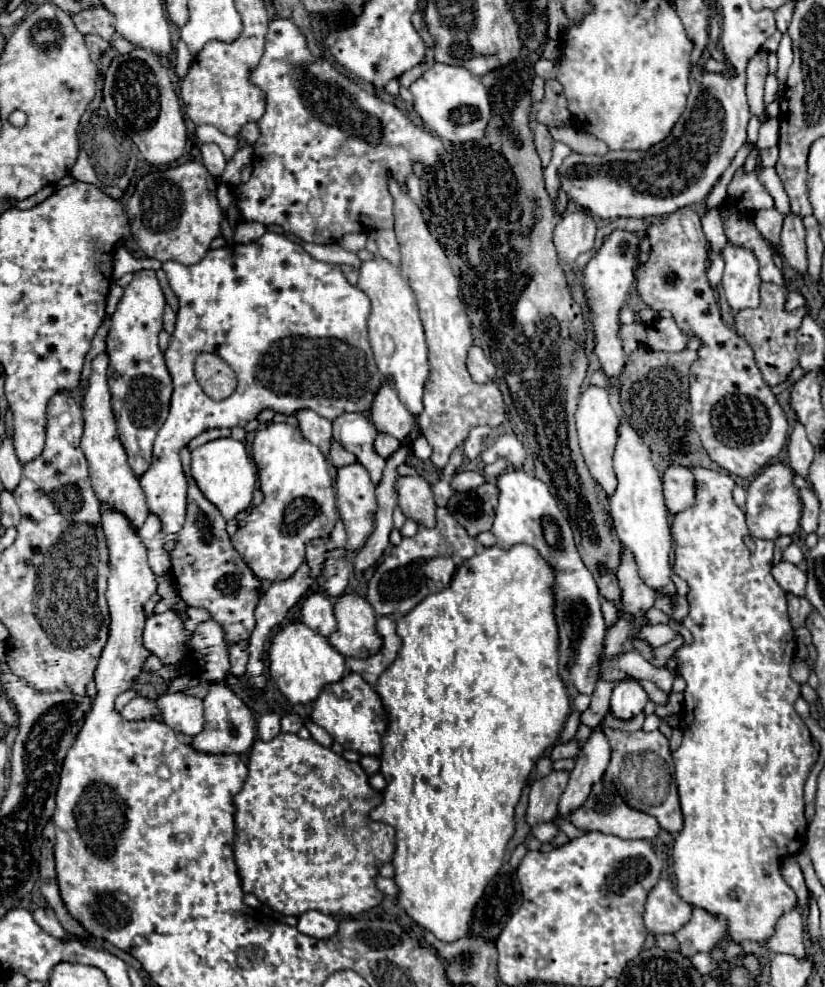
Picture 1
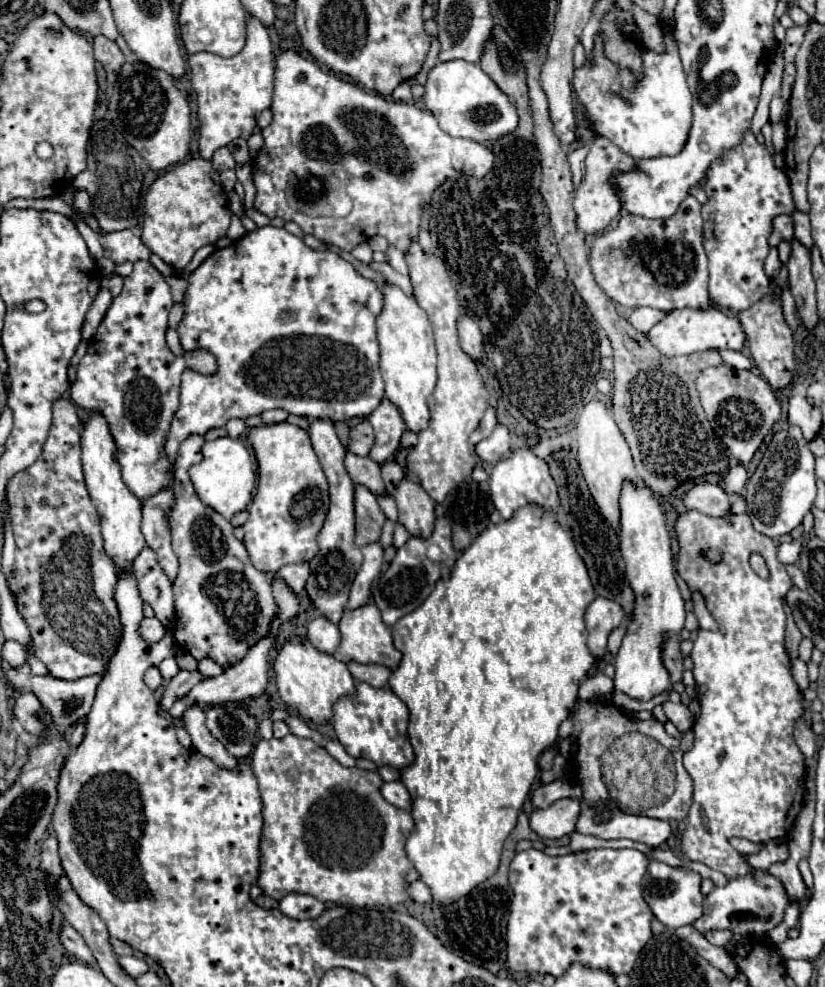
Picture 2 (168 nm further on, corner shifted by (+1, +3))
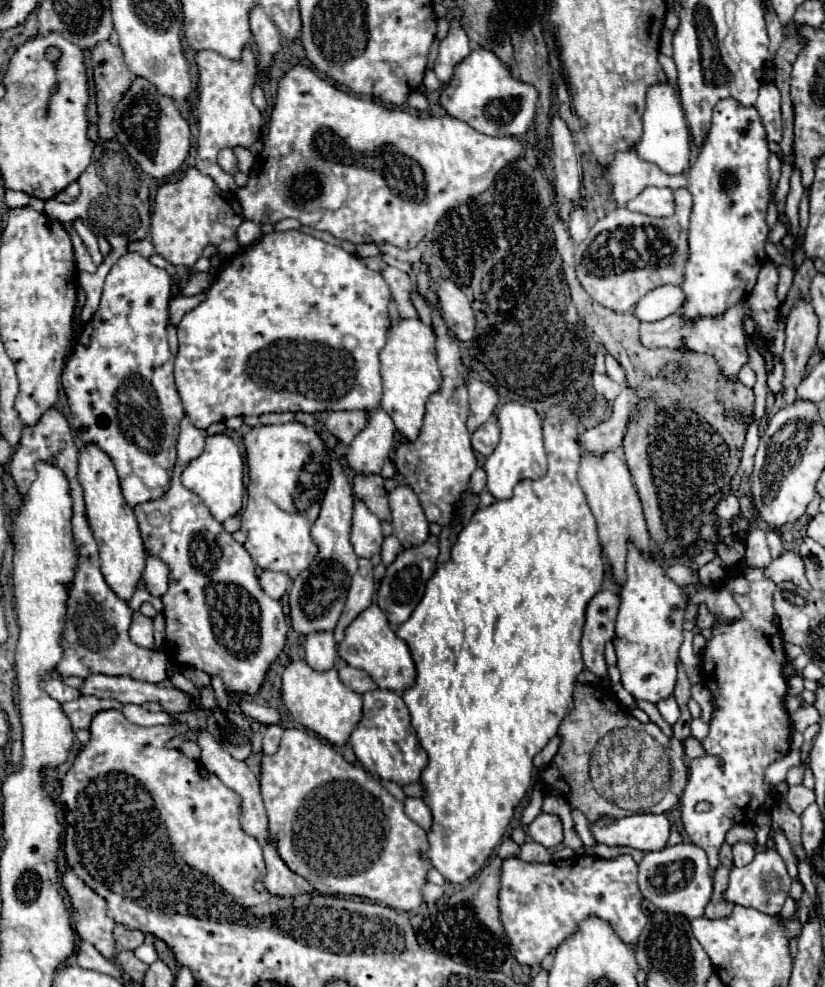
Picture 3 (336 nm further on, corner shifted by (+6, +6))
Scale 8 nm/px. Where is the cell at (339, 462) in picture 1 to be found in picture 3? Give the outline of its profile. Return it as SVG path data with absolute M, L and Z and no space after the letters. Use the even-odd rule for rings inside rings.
M357 473L353 477L353 493L357 499L365 501L365 505L379 517L391 521L389 503L387 503L387 491L383 487L383 477L375 473Z

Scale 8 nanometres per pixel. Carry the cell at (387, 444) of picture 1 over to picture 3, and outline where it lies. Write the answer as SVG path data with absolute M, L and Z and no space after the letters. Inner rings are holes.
M335 411L327 415L325 425L341 443L349 445L353 437L357 437L357 433L365 429L367 413L365 411Z

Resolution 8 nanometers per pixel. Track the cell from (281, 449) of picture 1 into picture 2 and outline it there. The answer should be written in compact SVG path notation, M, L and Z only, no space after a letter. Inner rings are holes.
M288 422L250 428L248 442L258 460L258 490L248 506L244 546L262 572L278 572L286 564L310 562L318 554L316 536L328 512L328 482L306 430Z

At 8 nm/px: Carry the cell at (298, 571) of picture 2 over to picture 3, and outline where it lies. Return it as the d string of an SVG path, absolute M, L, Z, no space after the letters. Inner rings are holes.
M263 571L259 575L259 581L261 581L261 587L265 589L265 593L271 595L273 599L281 599L291 585L289 575L281 573L281 571Z

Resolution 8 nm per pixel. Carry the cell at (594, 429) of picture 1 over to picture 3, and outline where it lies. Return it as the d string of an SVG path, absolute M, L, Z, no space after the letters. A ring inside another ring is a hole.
M583 451L581 455L581 467L579 467L579 485L585 493L587 505L597 521L599 529L599 541L603 547L603 553L607 555L611 567L613 567L613 577L617 585L625 581L625 557L627 557L627 541L633 539L637 547L643 553L651 553L651 543L649 543L649 531L643 519L643 507L637 495L637 489L633 487L633 479L629 473L629 467L625 465L625 455L623 451L607 451L603 455L595 455L593 451Z

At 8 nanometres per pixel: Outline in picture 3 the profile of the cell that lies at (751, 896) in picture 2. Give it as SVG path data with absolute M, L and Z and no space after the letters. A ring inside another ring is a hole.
M767 849L765 853L757 853L749 865L735 867L729 873L729 885L723 891L723 901L757 909L765 915L779 915L779 911L787 899L789 887L791 887L791 877L787 875L787 867L781 859L781 855L773 849Z

